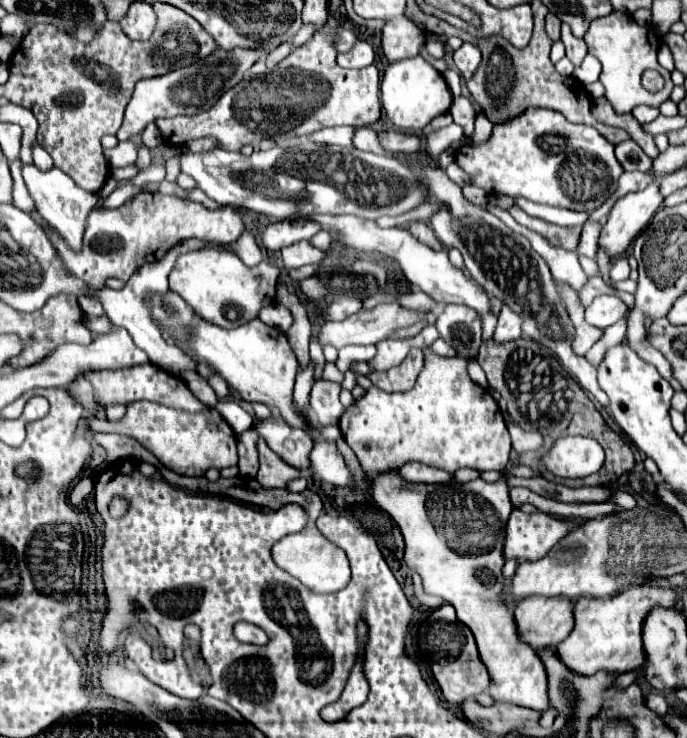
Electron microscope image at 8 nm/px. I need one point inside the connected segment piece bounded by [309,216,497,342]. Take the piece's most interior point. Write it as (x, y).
(430, 271)

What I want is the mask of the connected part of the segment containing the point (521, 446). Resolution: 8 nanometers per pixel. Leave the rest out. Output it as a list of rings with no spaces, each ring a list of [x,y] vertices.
[[[511,426],[508,431],[511,434],[511,440],[513,440],[513,448],[517,452],[539,450],[543,444],[541,434],[537,434],[537,432],[523,432],[523,428],[517,428],[517,426]]]

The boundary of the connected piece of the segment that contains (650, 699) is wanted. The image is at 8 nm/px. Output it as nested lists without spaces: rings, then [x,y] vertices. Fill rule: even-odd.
[[[649,692],[645,698],[645,706],[649,706],[649,710],[653,710],[655,714],[665,714],[667,712],[667,702],[663,696]]]

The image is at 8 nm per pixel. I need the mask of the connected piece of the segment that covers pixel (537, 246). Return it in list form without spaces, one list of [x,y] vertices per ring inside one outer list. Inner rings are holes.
[[[503,216],[503,222],[513,230],[513,232],[519,232],[523,234],[533,250],[547,262],[547,266],[551,268],[551,274],[555,280],[561,280],[561,282],[569,282],[575,290],[581,290],[585,284],[587,284],[587,274],[583,272],[583,268],[579,266],[579,260],[577,260],[577,254],[575,252],[567,252],[559,246],[553,246],[547,242],[547,238],[539,236],[537,232],[517,224],[511,216]]]

